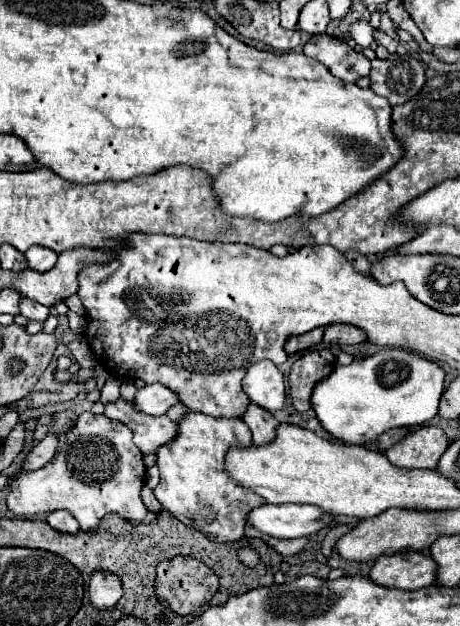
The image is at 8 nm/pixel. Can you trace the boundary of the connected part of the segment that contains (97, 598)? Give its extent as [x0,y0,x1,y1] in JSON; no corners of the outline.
[89,571,123,609]

